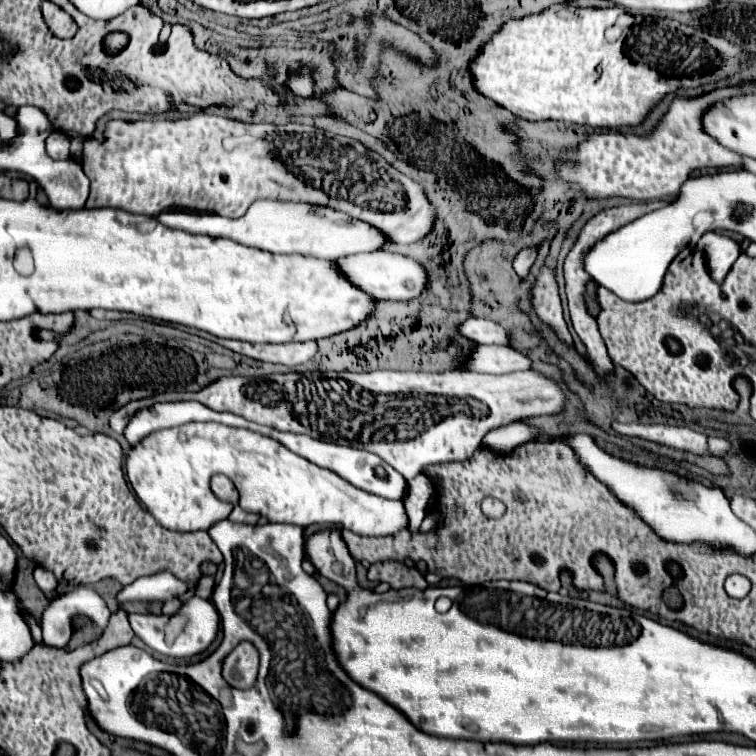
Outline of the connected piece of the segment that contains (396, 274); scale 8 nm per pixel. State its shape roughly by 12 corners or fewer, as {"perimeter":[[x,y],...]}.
{"perimeter":[[390,251],[336,261],[366,293],[410,301],[428,287],[426,267]]}

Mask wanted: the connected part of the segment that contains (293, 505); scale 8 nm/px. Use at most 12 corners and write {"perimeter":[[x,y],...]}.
{"perimeter":[[246,429],[152,433],[126,477],[160,525],[272,523],[398,535],[402,501],[370,495]]}

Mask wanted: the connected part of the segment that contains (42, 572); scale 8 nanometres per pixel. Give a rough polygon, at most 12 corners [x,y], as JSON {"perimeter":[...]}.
{"perimeter":[[42,567],[34,569],[34,579],[44,593],[56,589],[56,577]]}

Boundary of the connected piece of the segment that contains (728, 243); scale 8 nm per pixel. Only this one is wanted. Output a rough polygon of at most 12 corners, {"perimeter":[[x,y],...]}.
{"perimeter":[[706,233],[698,241],[708,271],[722,283],[740,255],[736,241]]}

